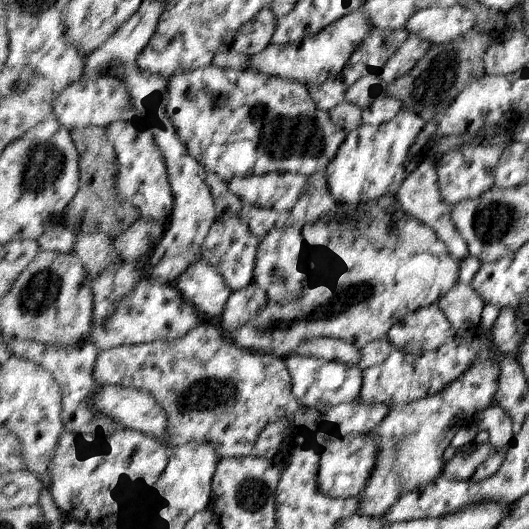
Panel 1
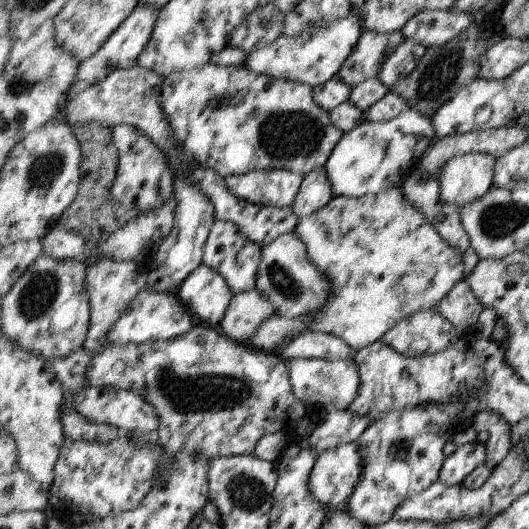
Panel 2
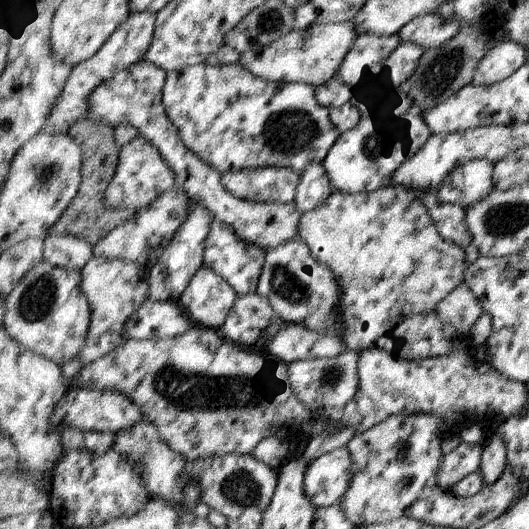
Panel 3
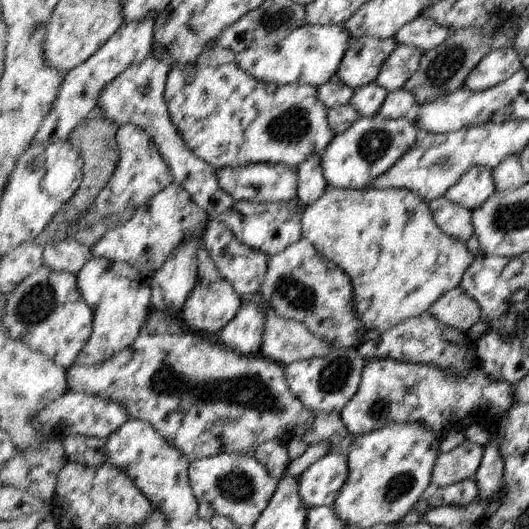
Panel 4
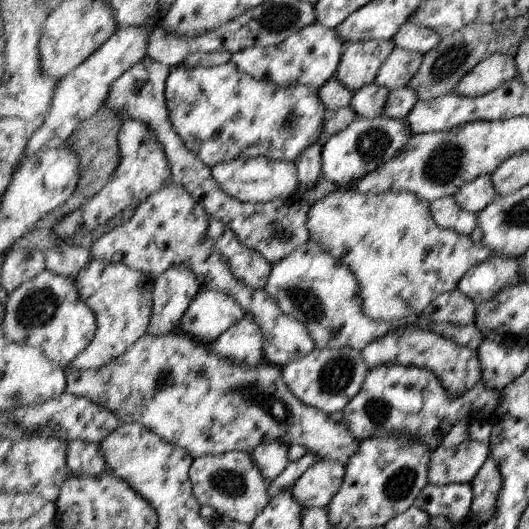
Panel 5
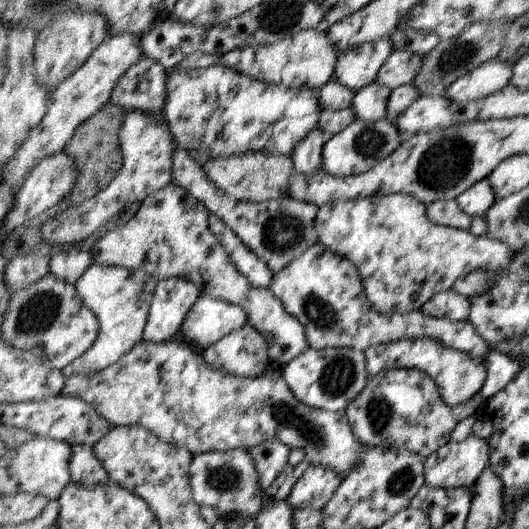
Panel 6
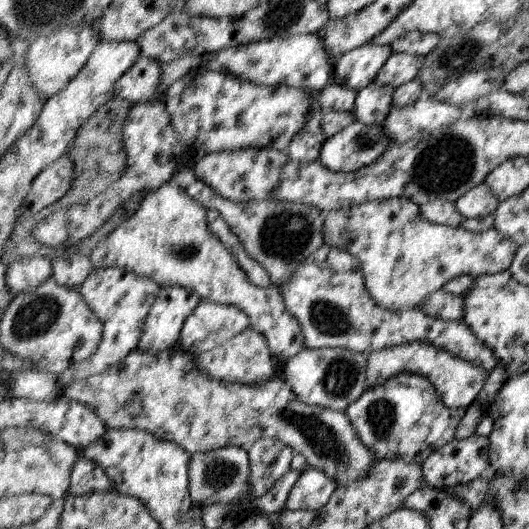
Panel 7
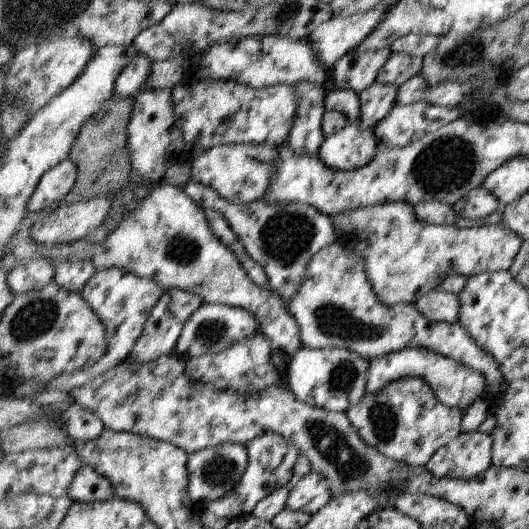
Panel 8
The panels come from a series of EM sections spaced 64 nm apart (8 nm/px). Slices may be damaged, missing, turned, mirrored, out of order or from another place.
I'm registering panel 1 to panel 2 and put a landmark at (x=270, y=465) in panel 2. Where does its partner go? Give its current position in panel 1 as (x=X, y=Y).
(x=270, y=465)

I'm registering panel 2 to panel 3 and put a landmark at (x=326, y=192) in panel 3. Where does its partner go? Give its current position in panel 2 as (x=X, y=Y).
(x=326, y=192)

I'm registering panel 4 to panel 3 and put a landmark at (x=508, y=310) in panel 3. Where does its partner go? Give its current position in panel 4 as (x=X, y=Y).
(x=508, y=310)

